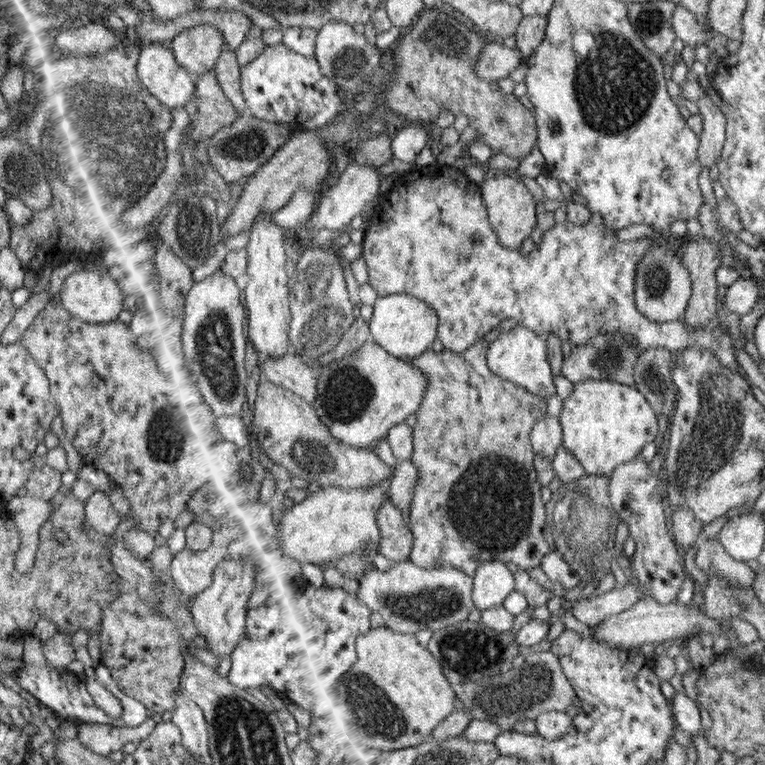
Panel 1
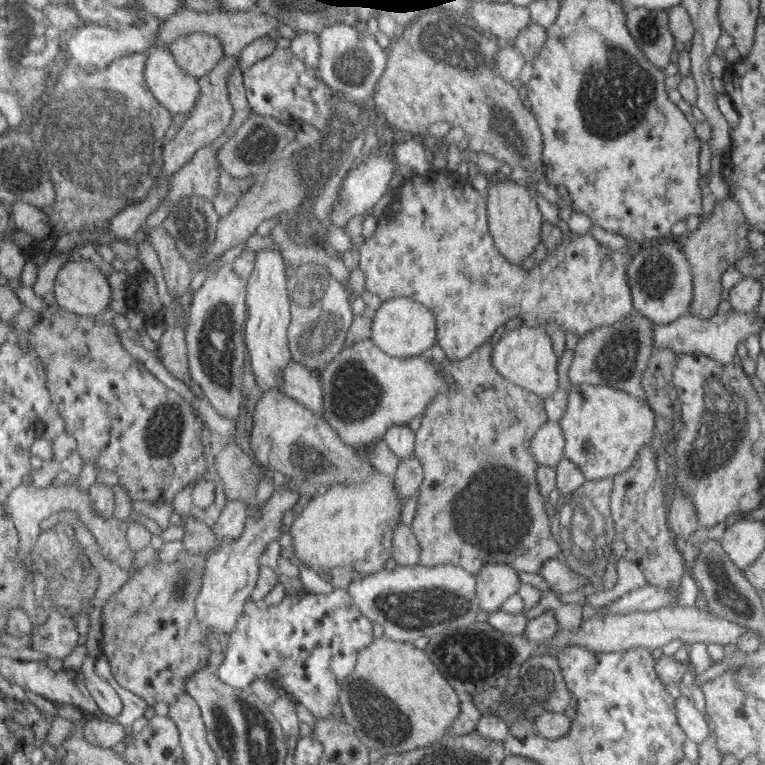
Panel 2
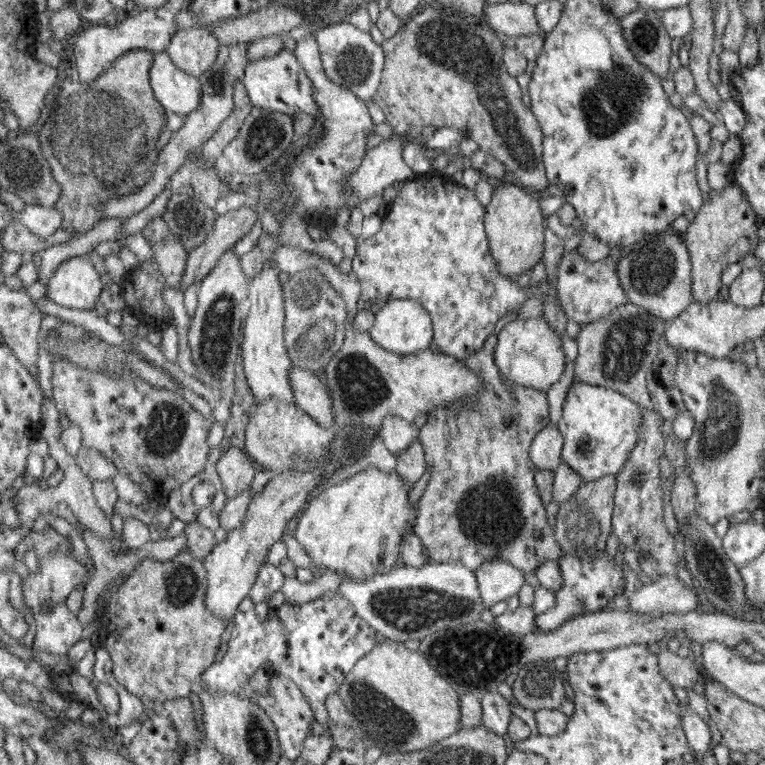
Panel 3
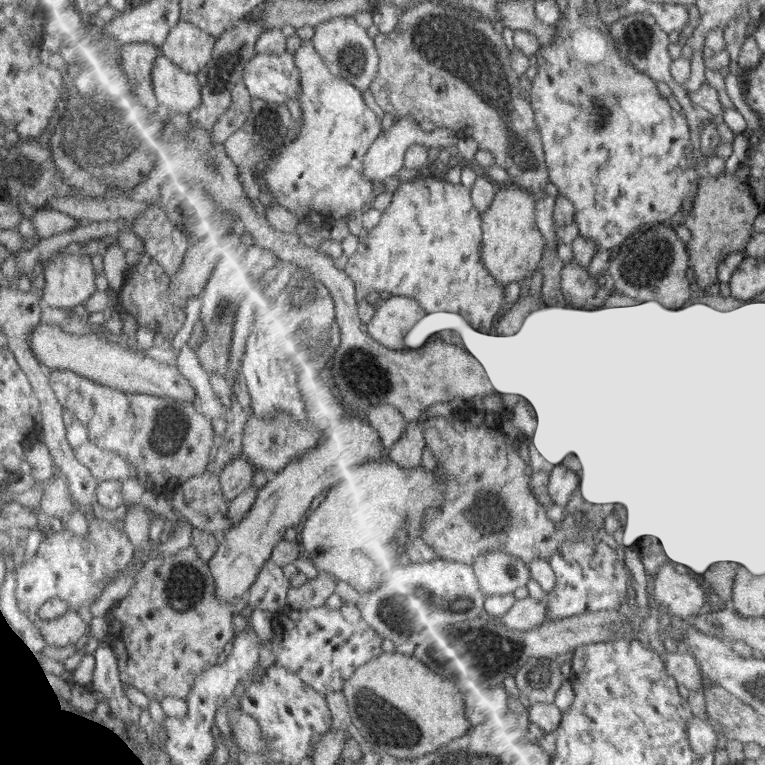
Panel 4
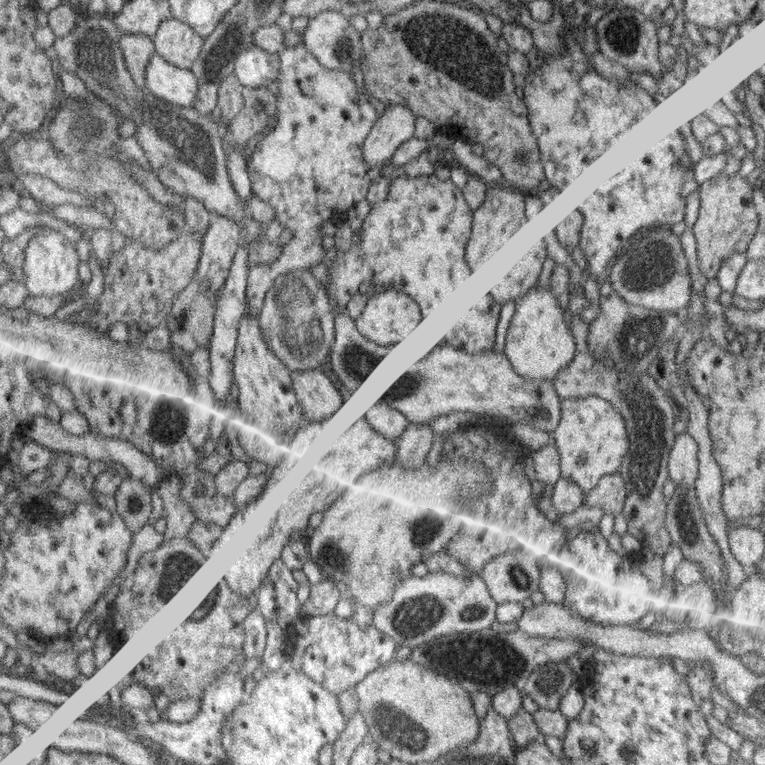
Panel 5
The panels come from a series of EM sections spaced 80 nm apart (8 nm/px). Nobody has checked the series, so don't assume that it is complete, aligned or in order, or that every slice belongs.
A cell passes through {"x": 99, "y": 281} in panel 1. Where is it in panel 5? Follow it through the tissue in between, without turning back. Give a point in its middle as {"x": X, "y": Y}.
{"x": 49, "y": 269}

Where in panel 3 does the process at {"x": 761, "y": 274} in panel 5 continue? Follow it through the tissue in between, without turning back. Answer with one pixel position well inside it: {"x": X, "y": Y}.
{"x": 746, "y": 291}

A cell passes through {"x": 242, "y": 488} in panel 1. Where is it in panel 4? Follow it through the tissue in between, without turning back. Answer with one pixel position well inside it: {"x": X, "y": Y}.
{"x": 236, "y": 477}

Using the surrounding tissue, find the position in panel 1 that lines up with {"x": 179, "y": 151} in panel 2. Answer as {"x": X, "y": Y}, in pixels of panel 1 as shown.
{"x": 177, "y": 147}

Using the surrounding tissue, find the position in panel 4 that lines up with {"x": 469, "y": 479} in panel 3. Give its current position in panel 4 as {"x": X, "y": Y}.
{"x": 467, "y": 476}

